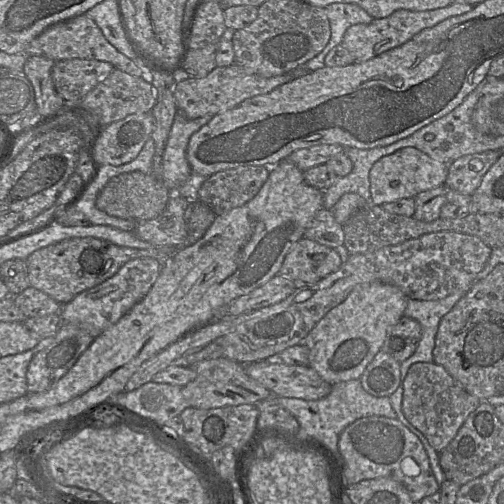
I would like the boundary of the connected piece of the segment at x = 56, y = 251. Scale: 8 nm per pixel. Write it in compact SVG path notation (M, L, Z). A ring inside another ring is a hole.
M94 237L65 239L31 253L26 259L29 285L60 304L68 303L80 292L90 289L113 276L126 262L143 257L153 258L160 249L143 250L118 246Z

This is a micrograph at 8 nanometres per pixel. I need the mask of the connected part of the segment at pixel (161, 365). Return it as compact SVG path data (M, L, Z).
M438 231L409 239L397 245L385 246L372 252L345 256L345 260L339 269L314 284L299 285L292 294L281 302L238 316L217 319L188 332L164 350L143 362L126 383L124 392L138 389L152 381L153 376L159 371L170 366L191 366L202 360L215 358L227 358L241 364L266 360L288 347L302 343L314 326L331 309L342 303L349 293L360 284L373 281L392 284L400 288L408 298L416 300L436 300L458 291L467 291L474 283L476 275L484 268L491 251L492 249L476 236L453 231Z

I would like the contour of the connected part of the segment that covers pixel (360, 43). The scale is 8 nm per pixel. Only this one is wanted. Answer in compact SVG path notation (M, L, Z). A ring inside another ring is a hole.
M456 2L444 8L434 10L397 10L386 18L374 19L369 24L356 24L349 27L343 36L341 44L355 58L355 61L364 62L403 45L422 30L433 27L450 17L464 14L472 8L471 4Z

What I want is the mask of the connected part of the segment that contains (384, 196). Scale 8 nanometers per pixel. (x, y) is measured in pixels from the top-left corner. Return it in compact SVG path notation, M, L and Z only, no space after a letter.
M410 147L384 156L370 170L370 202L381 206L402 198L414 198L420 192L443 186L448 176L448 165Z

